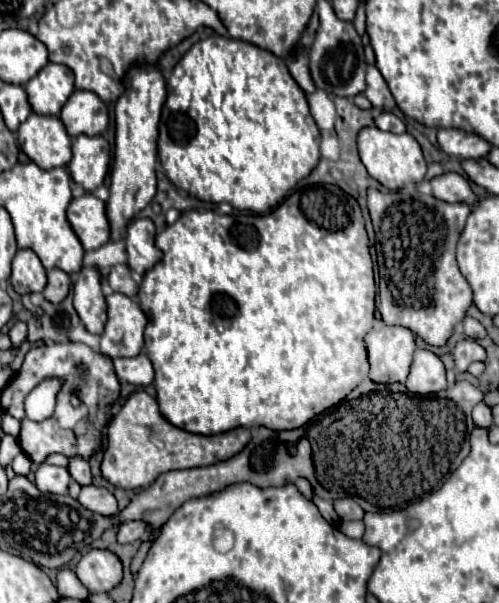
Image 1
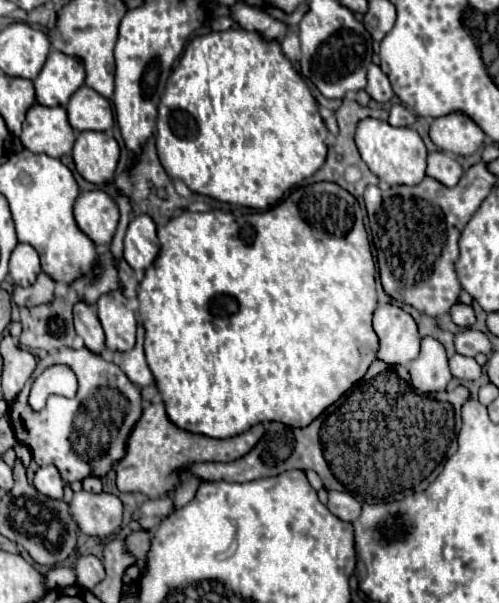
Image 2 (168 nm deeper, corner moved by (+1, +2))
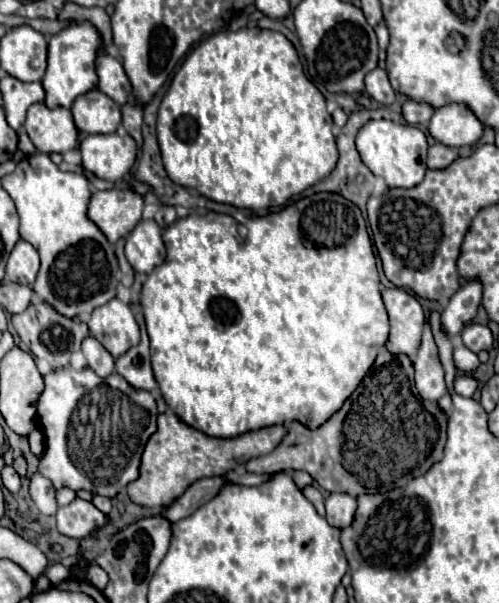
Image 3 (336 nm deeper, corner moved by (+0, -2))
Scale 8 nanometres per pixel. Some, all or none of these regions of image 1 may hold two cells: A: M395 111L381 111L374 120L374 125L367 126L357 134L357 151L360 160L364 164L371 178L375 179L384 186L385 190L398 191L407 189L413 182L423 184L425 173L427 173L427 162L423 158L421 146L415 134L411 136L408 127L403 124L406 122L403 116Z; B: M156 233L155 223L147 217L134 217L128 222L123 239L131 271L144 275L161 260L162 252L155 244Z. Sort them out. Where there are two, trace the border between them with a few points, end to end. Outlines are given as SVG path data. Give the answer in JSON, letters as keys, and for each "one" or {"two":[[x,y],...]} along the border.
{"A":{"two":[[374,125],[380,129],[395,133],[407,130]]},"B":"one"}

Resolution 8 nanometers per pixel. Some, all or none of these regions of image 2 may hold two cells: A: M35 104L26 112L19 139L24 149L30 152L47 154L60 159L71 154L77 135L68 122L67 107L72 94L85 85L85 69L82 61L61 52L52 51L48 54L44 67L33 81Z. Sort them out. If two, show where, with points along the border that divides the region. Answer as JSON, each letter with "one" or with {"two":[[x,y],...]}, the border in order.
{"A":{"two":[[35,103],[48,106],[61,105],[64,107]]}}

